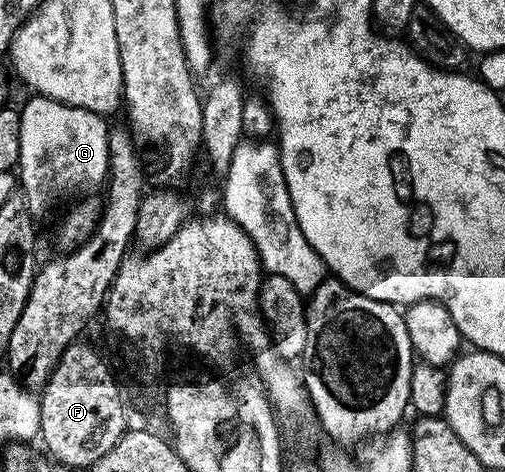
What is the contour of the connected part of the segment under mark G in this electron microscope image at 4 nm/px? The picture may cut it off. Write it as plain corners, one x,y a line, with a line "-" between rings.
30,97
30,102
25,107
20,107
21,123
19,124
19,190
25,196
25,203
34,219
41,217
52,208
56,202
69,198
72,194
85,196
97,185
104,183
109,176
109,132
110,123
100,114
84,110
78,106
68,106
65,102
42,98

